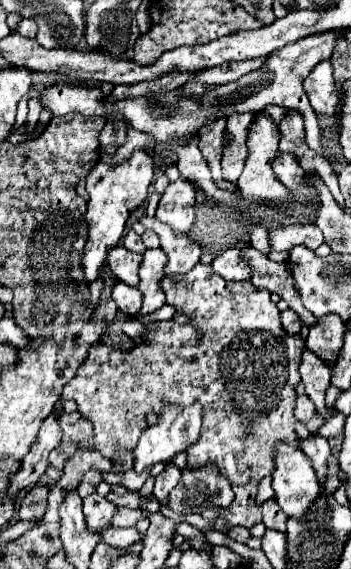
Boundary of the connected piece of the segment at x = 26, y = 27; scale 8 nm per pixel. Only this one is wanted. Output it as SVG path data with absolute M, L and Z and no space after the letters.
M22 20L20 24L18 24L18 28L16 28L16 32L20 34L20 36L26 36L26 38L34 38L36 36L36 22L34 20Z

